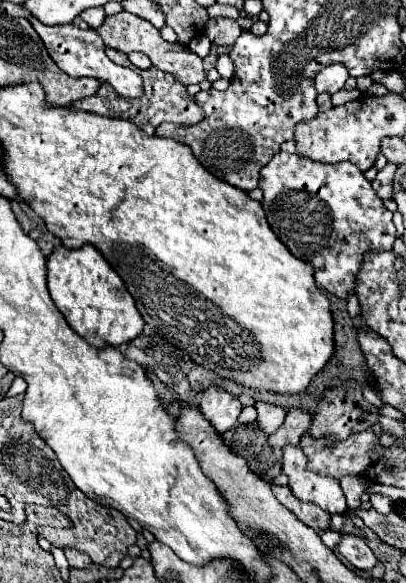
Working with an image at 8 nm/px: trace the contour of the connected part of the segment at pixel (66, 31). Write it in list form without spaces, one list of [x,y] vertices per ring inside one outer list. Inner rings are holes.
[[[34,16],[28,18],[32,28],[38,32],[38,36],[42,38],[50,58],[56,62],[56,66],[66,72],[68,76],[72,78],[82,78],[82,76],[92,76],[92,78],[98,78],[100,82],[108,82],[118,94],[122,96],[128,96],[128,98],[136,98],[140,96],[142,92],[142,80],[140,76],[130,70],[130,68],[124,68],[124,66],[118,66],[114,64],[108,56],[106,56],[106,48],[104,48],[104,42],[102,38],[98,36],[96,30],[92,28],[78,28],[74,24],[64,24],[64,26],[46,26],[42,24],[40,20],[36,20]]]

